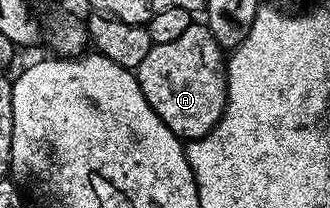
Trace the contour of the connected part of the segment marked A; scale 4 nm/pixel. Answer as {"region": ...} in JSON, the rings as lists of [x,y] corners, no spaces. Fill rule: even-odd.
{"region":[[[194,22],[191,26],[187,26],[184,34],[175,38],[175,42],[154,44],[147,58],[143,58],[141,65],[135,69],[135,75],[155,114],[159,114],[161,121],[182,141],[201,140],[218,124],[225,112],[225,99],[229,85],[227,60],[223,55],[223,49],[217,45],[211,30],[204,23]]]}

